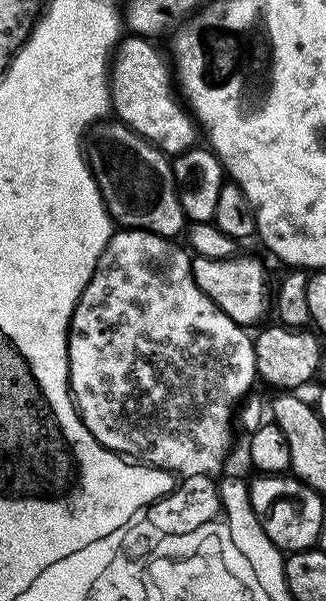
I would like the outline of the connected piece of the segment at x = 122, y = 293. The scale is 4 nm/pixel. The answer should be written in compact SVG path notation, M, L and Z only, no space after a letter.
M129 228L119 230L111 237L111 241L105 246L105 250L101 254L101 258L95 267L95 273L91 275L91 281L85 286L85 290L81 294L81 298L77 302L75 312L71 315L71 327L67 329L67 365L69 366L69 378L67 383L71 385L72 395L76 400L76 407L79 409L79 416L83 419L83 425L95 435L97 442L101 442L103 448L108 448L111 452L120 453L128 458L138 458L140 461L146 462L152 466L157 463L157 438L147 436L147 430L153 430L151 434L161 432L161 436L173 436L185 428L159 428L159 426L173 426L173 422L177 420L185 420L189 416L201 416L203 406L207 406L205 398L187 398L187 370L221 370L221 372L229 372L223 374L223 384L221 390L225 394L225 400L231 398L229 406L229 419L234 421L237 416L237 409L248 399L247 391L251 388L251 383L256 383L257 373L255 371L255 341L249 335L248 329L241 324L235 324L233 318L229 318L229 314L225 314L225 310L218 308L215 303L210 300L201 290L201 286L197 286L197 282L193 278L193 270L191 269L192 257L189 255L186 247L178 248L174 239L158 236L152 232L145 232L142 228Z

